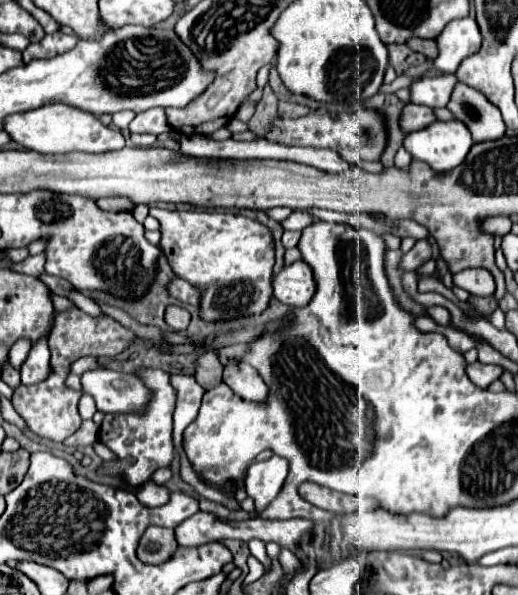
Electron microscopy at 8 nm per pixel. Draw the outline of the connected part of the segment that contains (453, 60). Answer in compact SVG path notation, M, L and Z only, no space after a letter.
M466 16L448 22L436 42L440 50L438 58L431 62L425 60L422 65L410 68L405 75L417 77L431 69L440 70L444 74L454 74L462 58L478 52L478 48L482 46L482 36L474 16Z

